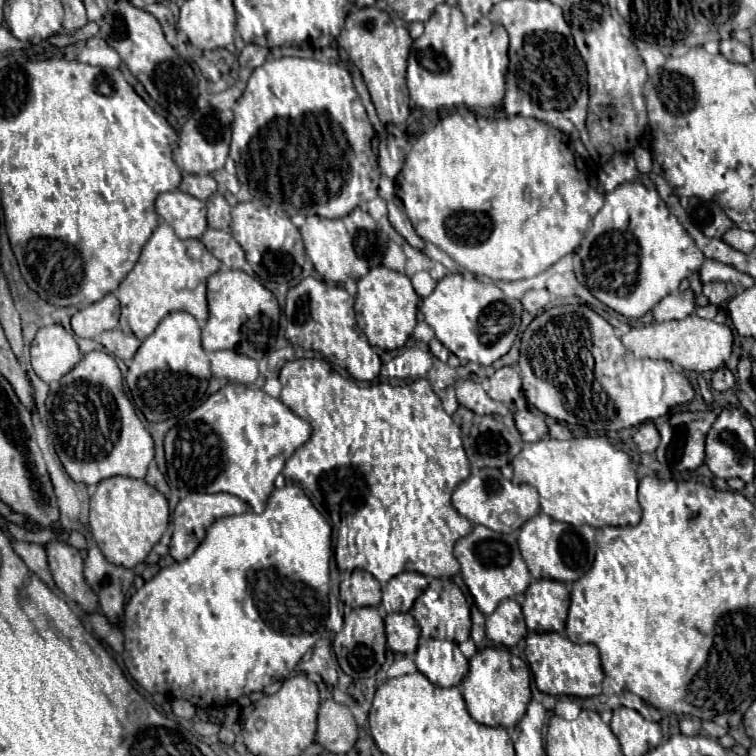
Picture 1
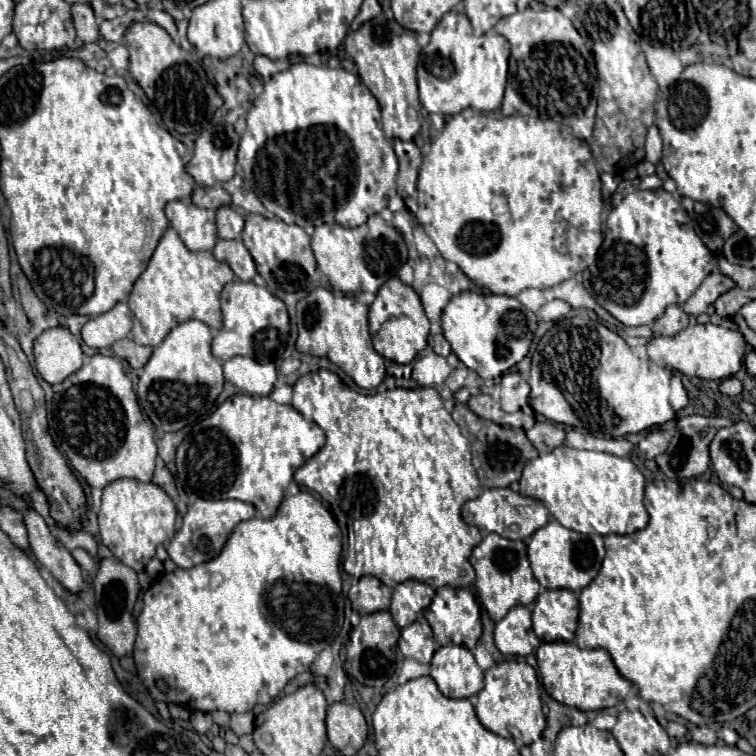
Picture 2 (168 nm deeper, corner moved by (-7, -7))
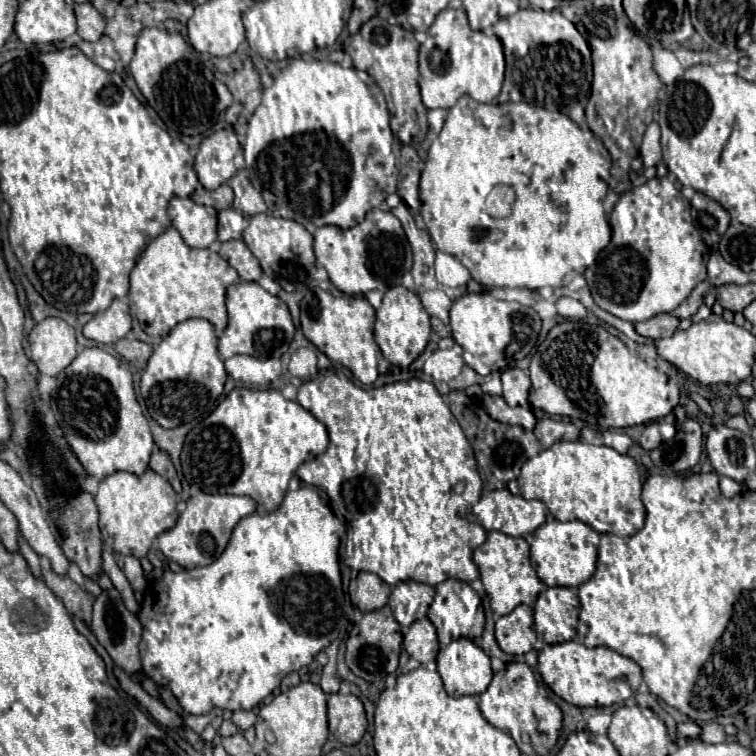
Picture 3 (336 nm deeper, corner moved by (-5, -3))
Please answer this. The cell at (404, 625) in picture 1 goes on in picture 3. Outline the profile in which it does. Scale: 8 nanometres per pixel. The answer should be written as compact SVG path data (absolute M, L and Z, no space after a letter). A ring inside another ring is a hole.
M414 622L404 634L404 650L420 664L428 664L438 654L436 628L430 622Z

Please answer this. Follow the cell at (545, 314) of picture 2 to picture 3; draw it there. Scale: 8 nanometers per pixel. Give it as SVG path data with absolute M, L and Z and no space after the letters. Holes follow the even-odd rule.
M560 298L556 302L556 308L558 308L558 314L568 320L582 320L590 314L578 300L572 300L572 298Z

